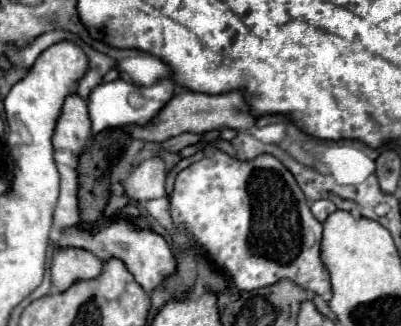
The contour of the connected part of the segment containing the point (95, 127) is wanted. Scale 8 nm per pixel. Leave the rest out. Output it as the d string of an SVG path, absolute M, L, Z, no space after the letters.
M117 79L111 83L101 83L89 95L91 131L96 136L109 127L123 127L127 123L147 123L147 119L151 119L151 115L155 115L155 111L159 111L159 107L163 107L163 103L167 103L167 99L171 99L171 95L173 95L173 81L155 83L151 87L133 85L123 79Z

